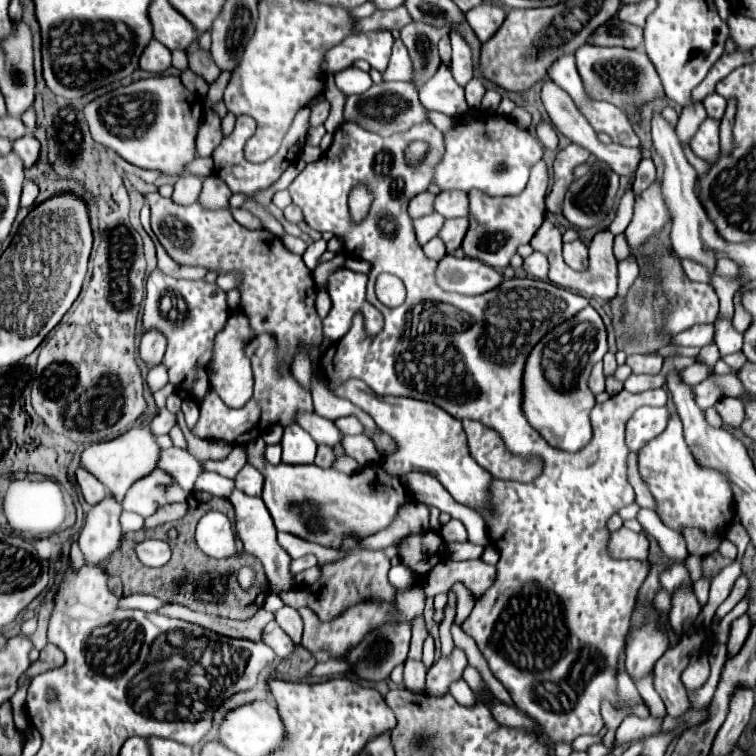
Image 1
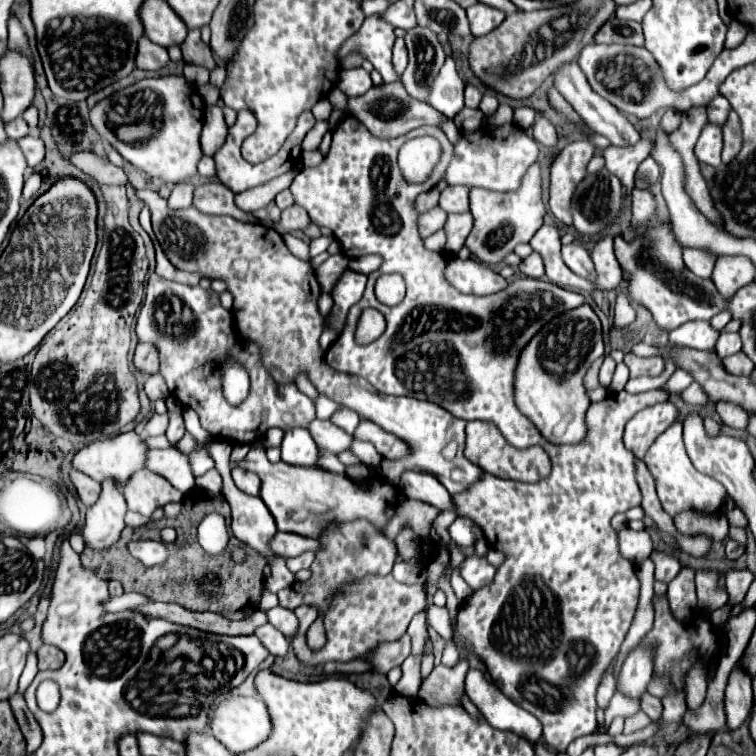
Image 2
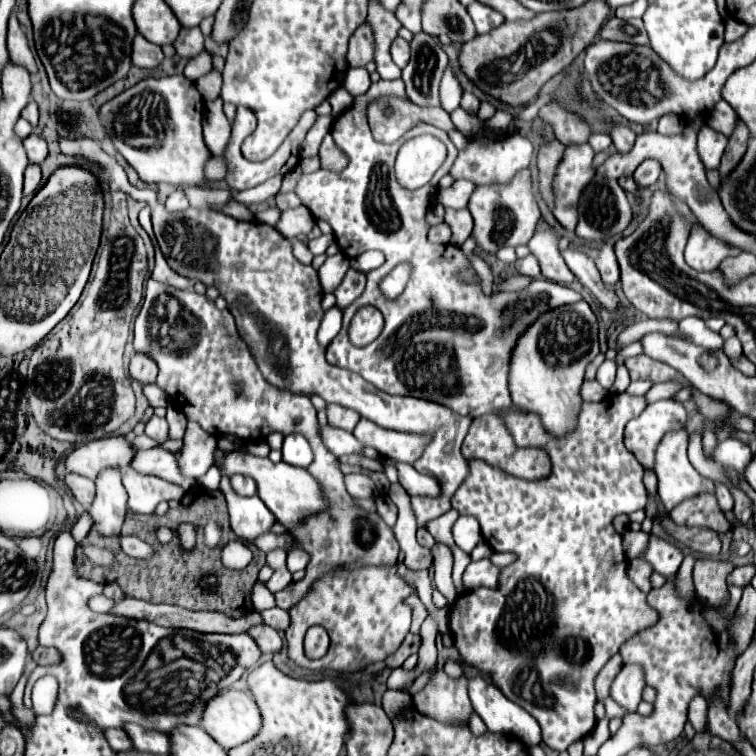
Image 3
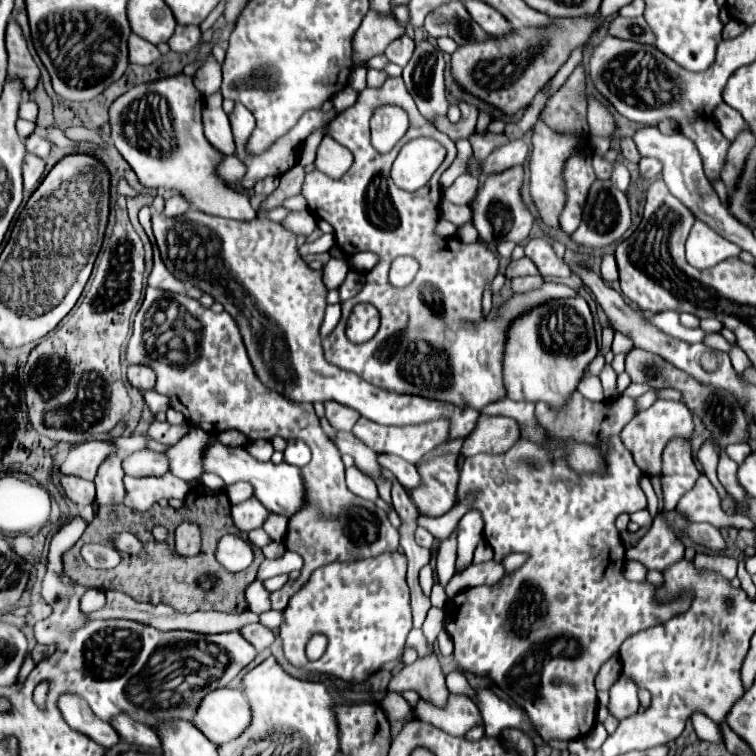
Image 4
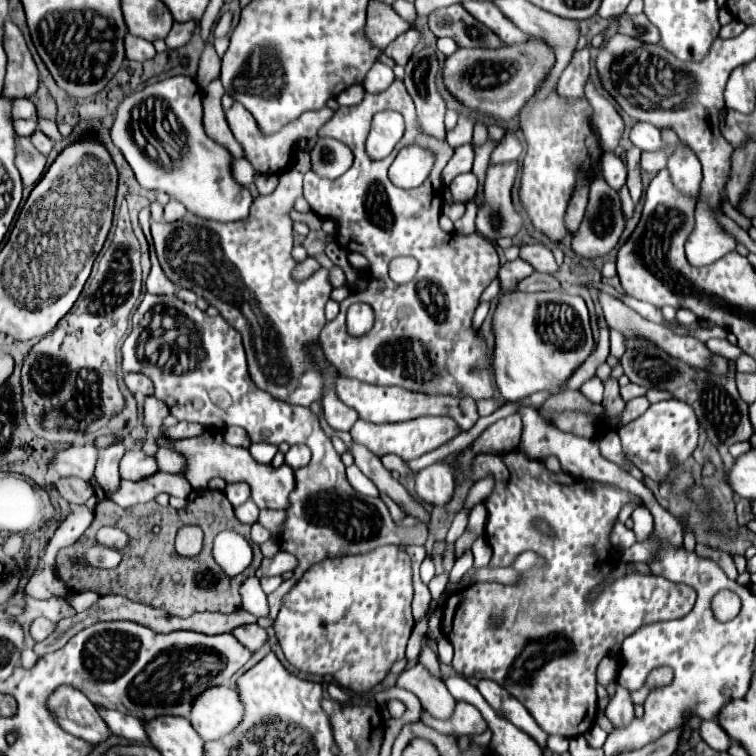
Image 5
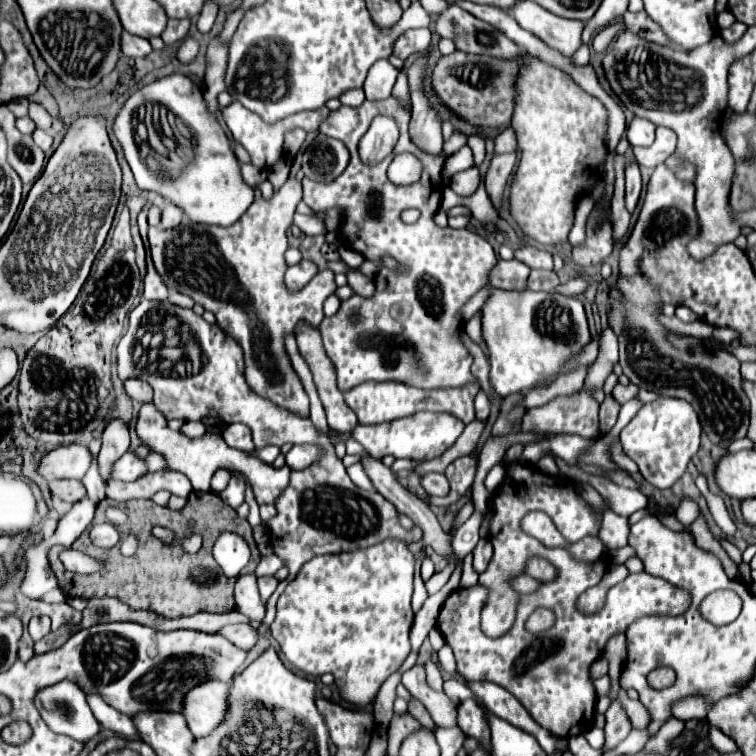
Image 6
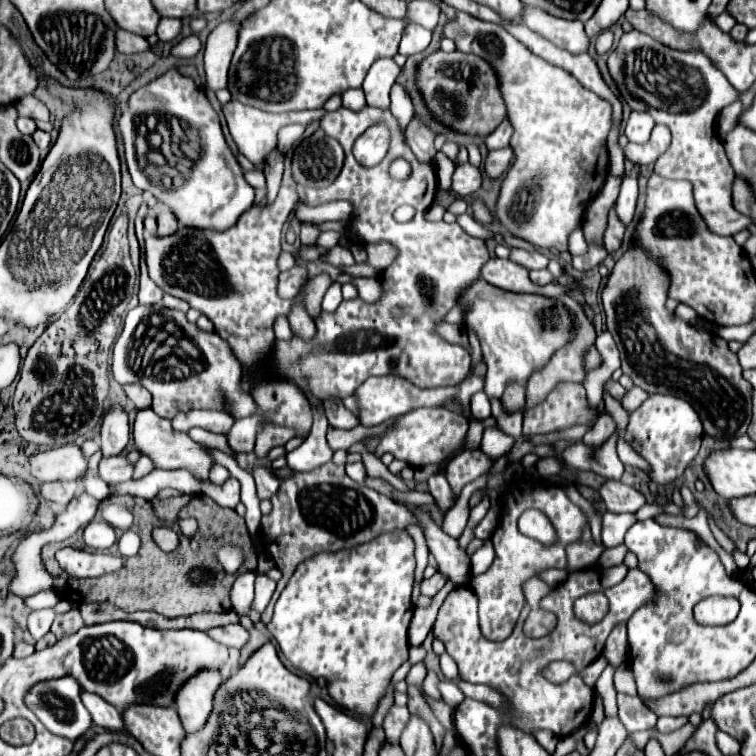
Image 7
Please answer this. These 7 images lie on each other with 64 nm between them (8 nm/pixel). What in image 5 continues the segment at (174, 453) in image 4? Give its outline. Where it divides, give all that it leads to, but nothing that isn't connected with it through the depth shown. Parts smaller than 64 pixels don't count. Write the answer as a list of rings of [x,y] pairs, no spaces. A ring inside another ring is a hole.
[[[159,448],[155,454],[155,459],[160,471],[184,472],[184,470],[182,470],[182,468],[184,468],[184,460],[182,460],[178,454],[170,452],[168,448]]]

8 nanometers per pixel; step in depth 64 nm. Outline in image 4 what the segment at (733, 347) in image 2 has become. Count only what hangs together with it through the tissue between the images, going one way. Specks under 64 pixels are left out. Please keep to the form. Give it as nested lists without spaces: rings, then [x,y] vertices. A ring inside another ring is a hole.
[[[734,346],[734,350],[730,352],[730,360],[732,360],[732,366],[736,368],[736,372],[738,374],[742,374],[746,368],[750,368],[752,366],[752,362],[750,362],[750,358],[738,348],[738,346]]]

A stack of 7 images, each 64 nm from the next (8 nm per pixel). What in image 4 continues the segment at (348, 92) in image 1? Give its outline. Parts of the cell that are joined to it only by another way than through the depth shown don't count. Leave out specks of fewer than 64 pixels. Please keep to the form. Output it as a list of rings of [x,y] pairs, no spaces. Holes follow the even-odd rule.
[[[356,68],[352,72],[352,78],[350,78],[350,86],[356,88],[358,92],[362,92],[366,88],[366,68]]]

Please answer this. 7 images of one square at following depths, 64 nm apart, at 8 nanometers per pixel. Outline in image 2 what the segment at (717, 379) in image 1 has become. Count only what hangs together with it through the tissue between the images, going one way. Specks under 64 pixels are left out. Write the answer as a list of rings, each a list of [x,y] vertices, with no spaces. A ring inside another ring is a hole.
[[[692,382],[680,396],[682,396],[682,400],[688,402],[688,404],[700,404],[700,406],[708,404],[708,396],[702,392],[700,384],[696,384],[696,382]]]

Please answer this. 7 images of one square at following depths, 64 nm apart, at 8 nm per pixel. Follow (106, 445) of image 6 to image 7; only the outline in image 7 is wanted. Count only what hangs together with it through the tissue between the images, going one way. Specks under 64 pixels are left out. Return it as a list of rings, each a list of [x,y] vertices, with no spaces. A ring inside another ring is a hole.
[[[114,404],[108,408],[108,412],[104,412],[100,436],[102,436],[104,456],[122,454],[122,450],[128,446],[130,420],[128,420],[128,412],[120,404]]]

